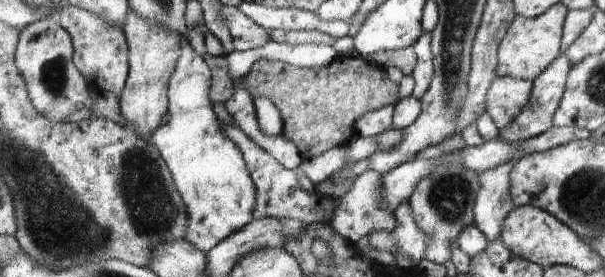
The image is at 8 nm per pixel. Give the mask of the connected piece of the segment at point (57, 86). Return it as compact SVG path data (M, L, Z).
M45 18L34 22L22 30L20 45L16 52L16 65L28 87L28 95L34 109L52 123L80 123L92 116L94 105L91 85L85 75L76 67L74 44L71 35L58 21Z

